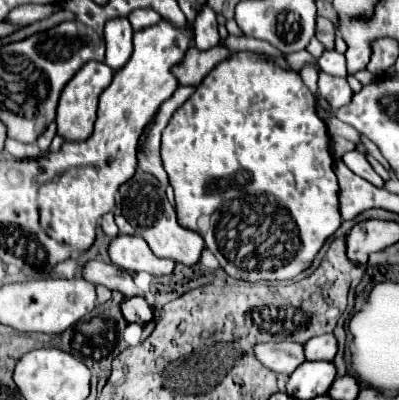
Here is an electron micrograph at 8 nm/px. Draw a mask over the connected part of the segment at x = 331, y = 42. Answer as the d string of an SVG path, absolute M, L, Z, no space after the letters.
M319 17L317 19L317 33L315 37L325 45L325 49L333 49L335 47L335 25L333 21L325 19L325 17Z

